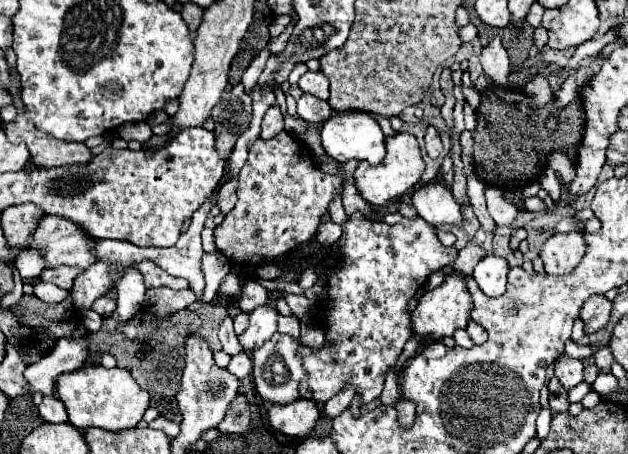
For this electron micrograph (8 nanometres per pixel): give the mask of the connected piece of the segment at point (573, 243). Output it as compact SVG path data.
M555 233L541 249L545 271L551 275L569 273L585 255L583 233Z

